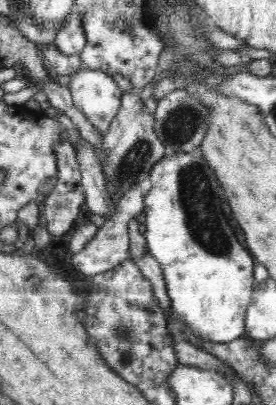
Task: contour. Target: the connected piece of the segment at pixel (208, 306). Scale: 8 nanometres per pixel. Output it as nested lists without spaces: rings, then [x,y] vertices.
[[[173,153],[173,155],[165,155],[163,159],[159,159],[159,161],[153,165],[153,169],[149,171],[149,177],[147,179],[151,180],[152,187],[144,197],[143,213],[146,215],[146,233],[144,235],[147,240],[148,252],[155,257],[162,267],[167,293],[172,302],[172,310],[175,311],[180,318],[183,318],[187,328],[189,328],[195,336],[199,337],[199,339],[211,340],[215,343],[222,344],[246,337],[246,314],[248,306],[252,301],[253,290],[257,284],[254,278],[255,257],[239,243],[233,232],[233,228],[240,225],[234,218],[229,200],[225,197],[225,190],[218,182],[214,170],[208,166],[203,156],[195,157],[195,155],[190,153]]]

